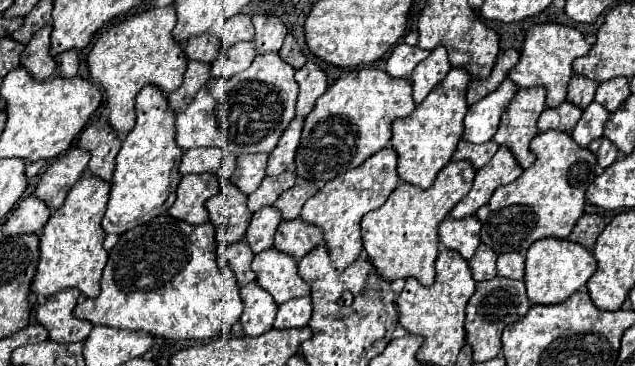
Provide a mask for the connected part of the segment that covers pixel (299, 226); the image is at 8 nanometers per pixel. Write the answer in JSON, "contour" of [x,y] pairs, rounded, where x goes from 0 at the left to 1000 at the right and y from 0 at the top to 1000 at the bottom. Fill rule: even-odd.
{"contour":[[[461,596],[461,601],[446,601],[439,612],[430,672],[436,683],[455,689],[461,705],[474,710],[502,661],[509,661],[509,628],[502,628],[499,617],[493,617],[474,596]]]}

